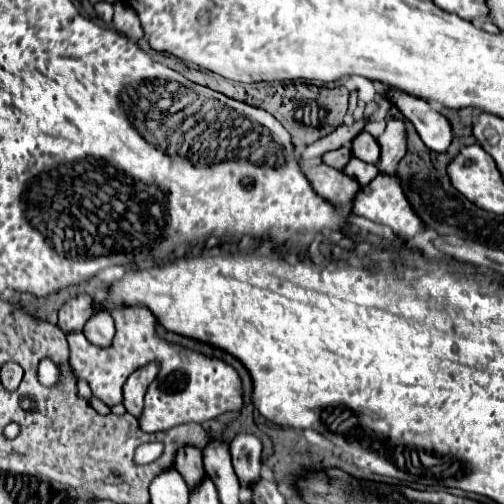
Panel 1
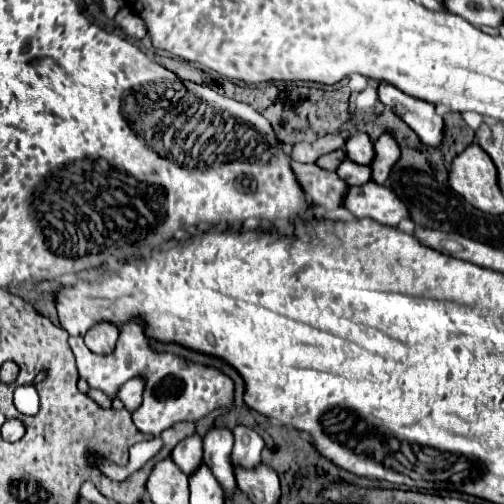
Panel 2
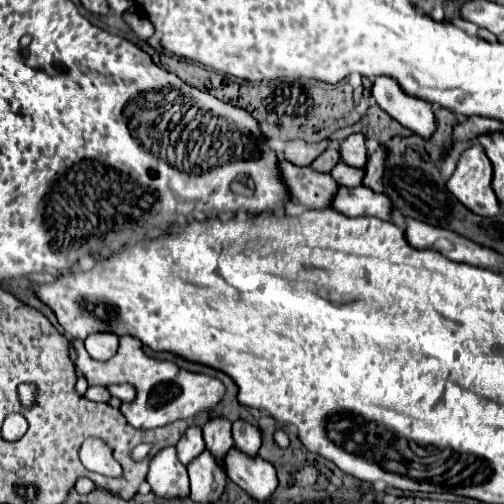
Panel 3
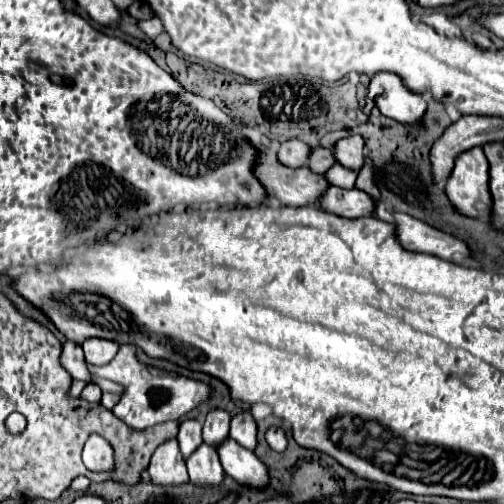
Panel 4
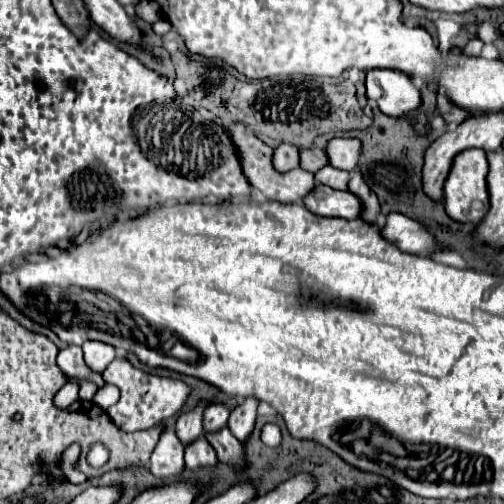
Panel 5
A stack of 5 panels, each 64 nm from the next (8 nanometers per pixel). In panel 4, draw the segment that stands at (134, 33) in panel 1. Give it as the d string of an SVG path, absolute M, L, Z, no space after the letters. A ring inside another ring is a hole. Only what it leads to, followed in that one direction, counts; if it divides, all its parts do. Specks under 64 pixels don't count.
M158 18L142 20L142 22L140 22L140 28L142 28L150 38L156 38L156 36L160 36L160 34L164 32L164 26L162 26L162 22L160 22Z

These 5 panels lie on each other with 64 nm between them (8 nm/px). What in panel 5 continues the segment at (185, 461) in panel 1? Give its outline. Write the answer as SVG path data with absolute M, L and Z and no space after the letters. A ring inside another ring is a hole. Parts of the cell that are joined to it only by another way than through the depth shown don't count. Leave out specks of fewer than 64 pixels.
M198 400L198 404L188 410L182 412L176 420L176 434L180 438L182 444L190 444L192 440L196 440L196 436L200 436L204 432L202 428L202 416L204 416L204 408L208 406L206 400Z

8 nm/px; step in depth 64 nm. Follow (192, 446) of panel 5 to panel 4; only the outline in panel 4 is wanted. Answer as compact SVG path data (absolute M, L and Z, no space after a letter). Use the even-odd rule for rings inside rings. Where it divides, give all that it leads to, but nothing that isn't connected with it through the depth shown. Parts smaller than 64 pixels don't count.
M202 442L192 456L186 458L186 466L188 466L188 474L190 480L194 484L202 484L202 486L216 486L222 482L224 478L224 470L222 464L218 460L218 452L216 448L212 448L210 444Z

